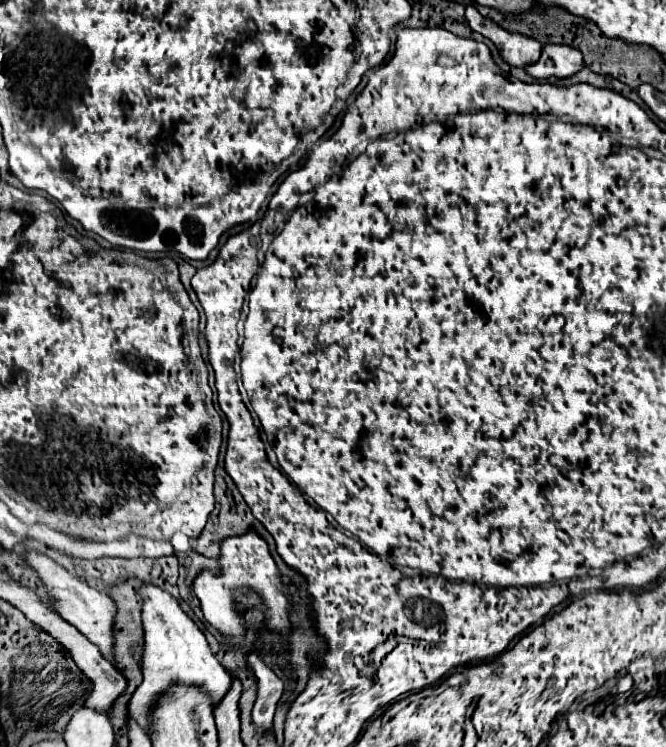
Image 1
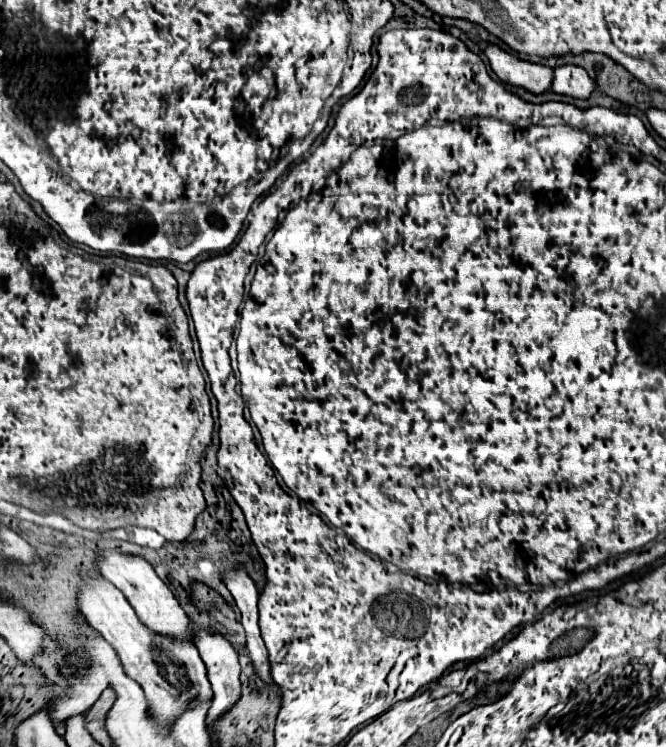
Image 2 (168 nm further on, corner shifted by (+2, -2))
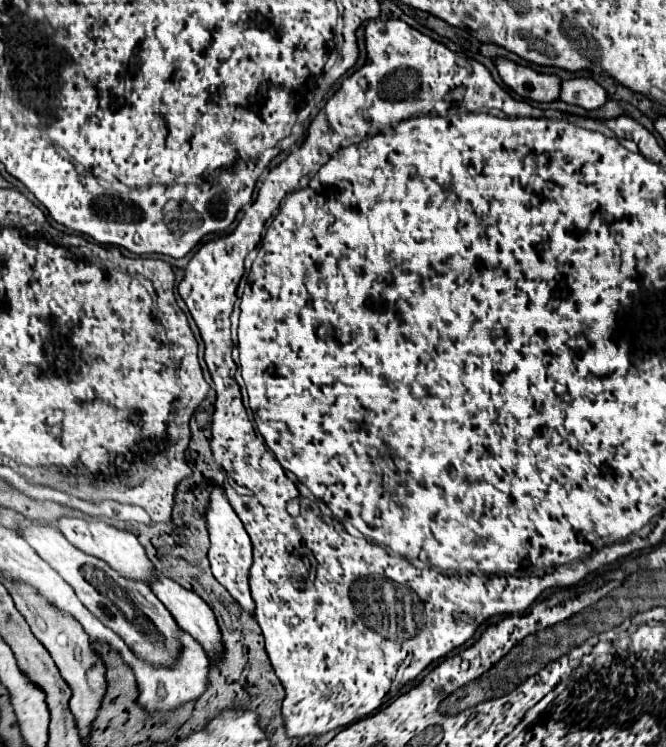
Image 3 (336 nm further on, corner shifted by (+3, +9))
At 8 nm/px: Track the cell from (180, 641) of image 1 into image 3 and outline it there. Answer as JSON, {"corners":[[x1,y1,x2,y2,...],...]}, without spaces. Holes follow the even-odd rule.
{"corners":[[61,518,57,522,57,528,61,530,61,534,71,542,75,544,79,550,95,556,95,558,101,558,103,562,107,562,115,572,119,572,121,576,129,576,133,580,139,580,143,582,145,586,151,586,151,580,155,578,155,566,153,562,147,558,147,552,145,548,141,546,141,542,137,540,135,534,131,532,123,532,123,530,117,530,101,520,77,520,77,518]]}

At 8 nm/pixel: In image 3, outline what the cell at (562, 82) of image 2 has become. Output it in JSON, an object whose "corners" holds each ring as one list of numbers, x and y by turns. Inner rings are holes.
{"corners":[[577,76,577,78,561,82,561,96,559,98,567,104,577,104,585,110,595,110,605,104,607,92,593,78]]}

